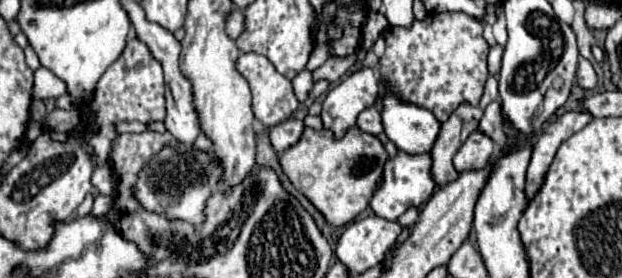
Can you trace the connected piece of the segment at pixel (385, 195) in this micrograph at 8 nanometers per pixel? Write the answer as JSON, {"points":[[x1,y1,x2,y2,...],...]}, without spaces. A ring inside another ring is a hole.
{"points":[[400,151,398,155,394,155,386,163,382,183,370,201,370,207,374,209,374,213,388,221,396,221,408,207,418,207,424,201,428,201,434,191,434,179,430,175,430,165,432,165,432,157,428,153,408,155,408,153]]}

